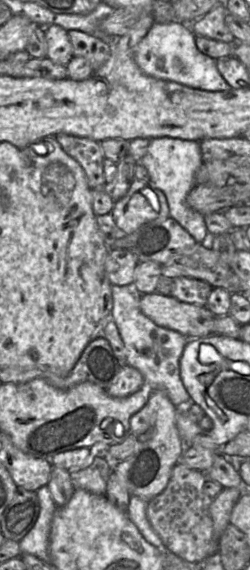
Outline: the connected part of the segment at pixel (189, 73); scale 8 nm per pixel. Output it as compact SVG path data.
M179 21L154 22L148 33L137 45L134 60L143 73L157 79L173 81L205 91L231 90L232 88L217 69L217 60L200 52L196 47L195 38L189 24Z

